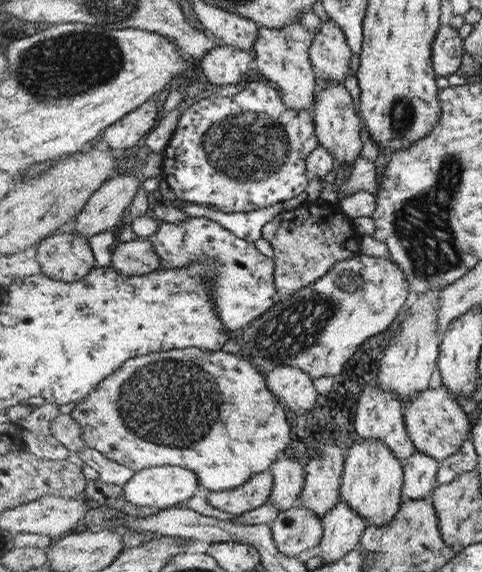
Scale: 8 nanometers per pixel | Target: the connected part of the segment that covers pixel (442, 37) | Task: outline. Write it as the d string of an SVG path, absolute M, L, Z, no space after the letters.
M446 22L442 23L433 44L433 60L435 61L437 77L449 77L456 73L462 63L464 48L459 31Z

